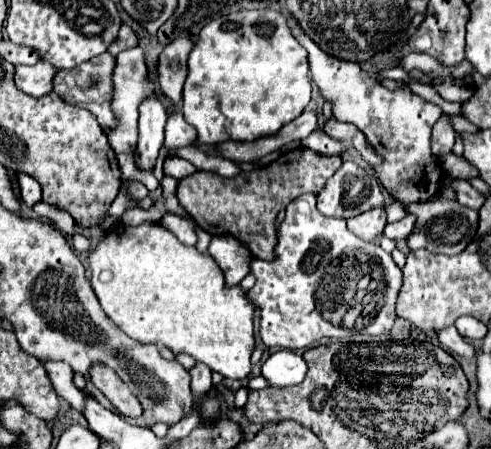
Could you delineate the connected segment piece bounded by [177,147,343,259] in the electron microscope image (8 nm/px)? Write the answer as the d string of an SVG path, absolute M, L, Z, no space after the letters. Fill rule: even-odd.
M297 147L283 153L277 161L259 167L251 173L239 173L231 179L197 171L191 177L185 177L177 185L177 199L181 207L191 215L191 219L209 235L233 235L243 241L253 257L273 259L273 247L277 243L277 215L293 199L303 193L319 193L327 179L341 167L341 157L321 155L307 147Z

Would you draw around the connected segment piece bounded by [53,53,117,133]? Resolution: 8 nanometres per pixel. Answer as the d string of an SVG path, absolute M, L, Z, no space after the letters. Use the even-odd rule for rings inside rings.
M101 53L101 55L81 63L75 69L69 69L69 71L57 69L57 75L55 75L55 81L53 81L53 91L65 103L91 111L97 117L99 125L107 133L113 129L113 125L117 121L115 115L113 115L113 109L109 107L109 99L111 99L111 91L113 91L113 67L115 67L115 57L109 55L109 53Z

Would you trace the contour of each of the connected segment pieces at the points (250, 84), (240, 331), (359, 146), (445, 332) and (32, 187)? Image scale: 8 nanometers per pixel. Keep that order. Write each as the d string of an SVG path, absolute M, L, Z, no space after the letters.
M259 9L259 11L239 11L239 13L231 13L219 19L213 19L209 25L203 27L191 55L187 61L187 79L185 79L185 89L182 93L182 113L187 119L187 123L191 123L193 127L197 127L197 143L195 145L217 145L223 141L257 141L261 137L269 137L269 135L277 135L277 131L297 119L297 115L301 115L301 111L307 107L309 99L311 99L311 73L309 73L309 63L307 63L307 49L293 37L291 29L287 27L287 15L283 15L281 11L275 9Z
M117 223L117 227L103 233L99 243L89 251L89 281L107 313L107 317L125 331L131 339L141 343L155 343L169 347L175 355L187 353L195 361L205 363L211 371L227 379L247 379L251 373L251 353L255 349L253 315L255 305L249 301L241 285L229 287L217 261L197 251L197 247L183 245L169 229L159 223L141 223L137 227Z
M358 131L358 133L355 135L352 144L370 165L379 165L379 162L383 161L382 157L377 155L374 148L369 145L365 135L361 131Z
M453 325L437 331L437 339L439 339L441 347L445 347L449 351L455 351L455 353L459 353L463 357L473 357L475 355L475 349L465 343L465 339L457 333L457 329Z
M17 173L17 179L19 179L19 189L21 189L21 199L25 201L25 205L33 207L35 203L39 203L41 201L39 183L33 177L23 175L23 173Z

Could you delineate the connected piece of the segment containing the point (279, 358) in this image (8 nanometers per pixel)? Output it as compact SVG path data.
M277 351L261 367L261 375L269 387L293 387L305 379L307 363L301 353L295 351Z

